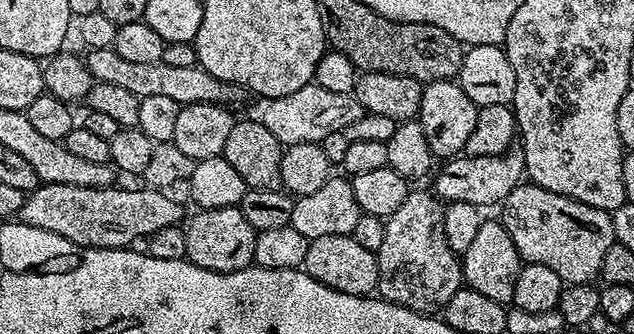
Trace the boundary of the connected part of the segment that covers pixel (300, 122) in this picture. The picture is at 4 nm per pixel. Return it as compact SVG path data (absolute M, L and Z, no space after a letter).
M314 83L301 87L301 91L293 91L293 95L270 98L264 105L267 106L261 114L263 125L269 127L285 147L310 141L322 143L325 135L343 132L349 123L357 123L365 112L354 93L325 91L325 87Z

